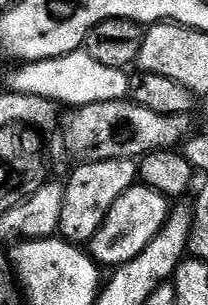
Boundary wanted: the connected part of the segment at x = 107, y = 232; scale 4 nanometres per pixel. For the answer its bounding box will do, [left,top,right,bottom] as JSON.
[90,182,168,266]

